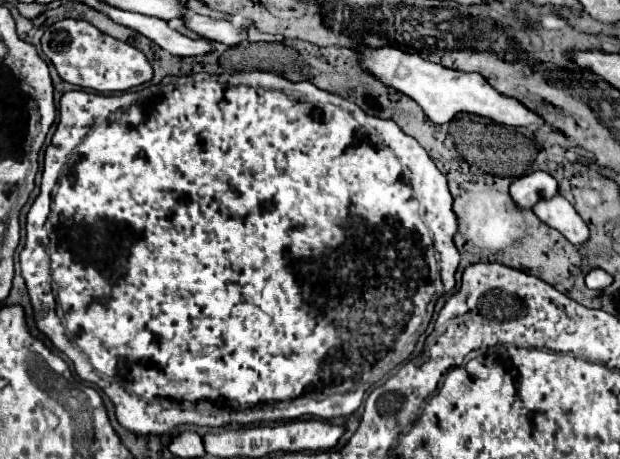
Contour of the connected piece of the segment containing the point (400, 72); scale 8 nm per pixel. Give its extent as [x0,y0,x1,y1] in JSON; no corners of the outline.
[359,46,545,128]

